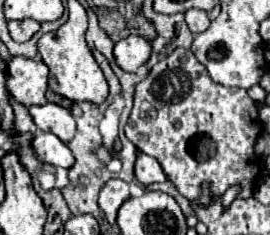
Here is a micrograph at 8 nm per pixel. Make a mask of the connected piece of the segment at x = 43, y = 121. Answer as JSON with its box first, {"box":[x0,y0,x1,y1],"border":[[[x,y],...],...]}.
{"box":[30,104,76,142],"border":[[[46,104],[46,106],[30,106],[30,116],[36,122],[36,126],[44,132],[56,134],[62,142],[70,142],[76,134],[76,120],[70,114],[70,110],[58,106],[58,104]]]}

